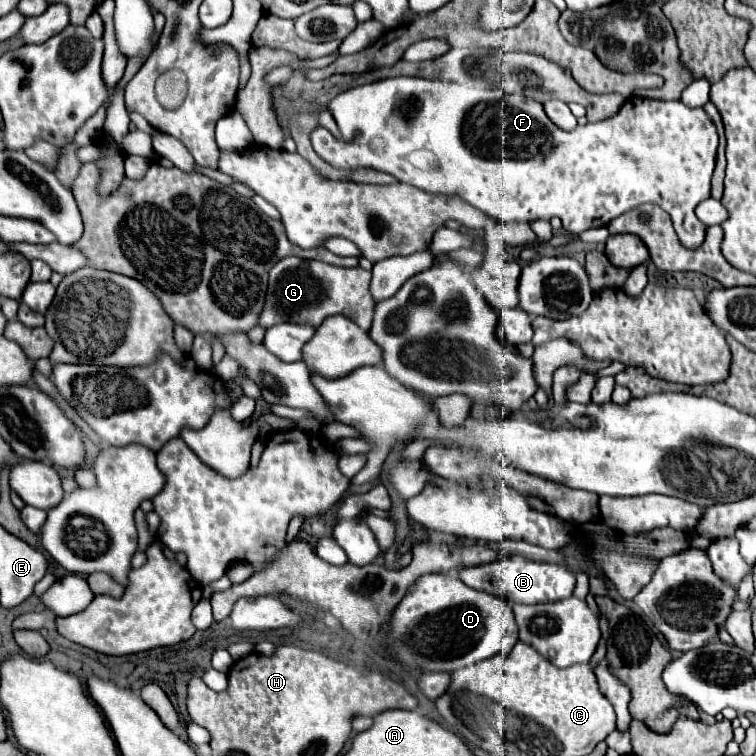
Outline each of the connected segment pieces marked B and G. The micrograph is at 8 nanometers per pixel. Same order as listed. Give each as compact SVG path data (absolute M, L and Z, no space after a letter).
M500 557L494 563L480 565L480 567L468 567L460 569L458 577L470 585L472 589L492 593L498 597L506 595L508 603L524 603L524 605L536 605L536 603L548 603L548 601L560 601L564 597L572 595L576 577L566 567L556 563L534 563L526 561L524 557Z
M284 257L270 269L264 311L256 327L270 329L276 323L300 323L318 327L326 317L344 315L360 329L368 331L372 325L374 301L368 291L370 271L362 267L336 267L324 261L306 261L300 257Z

